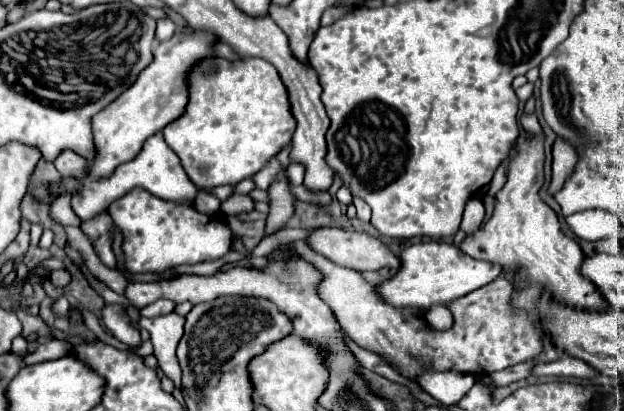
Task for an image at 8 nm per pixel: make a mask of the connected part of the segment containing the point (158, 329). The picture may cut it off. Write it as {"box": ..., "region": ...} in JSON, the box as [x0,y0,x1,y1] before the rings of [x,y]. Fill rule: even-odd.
{"box":[138,312,186,388],"region":[[[176,312],[160,316],[160,318],[140,316],[138,320],[138,324],[150,332],[150,340],[154,346],[154,356],[158,360],[158,366],[174,382],[176,388],[180,388],[180,366],[176,358],[176,346],[184,332],[184,320],[186,318]]]}

